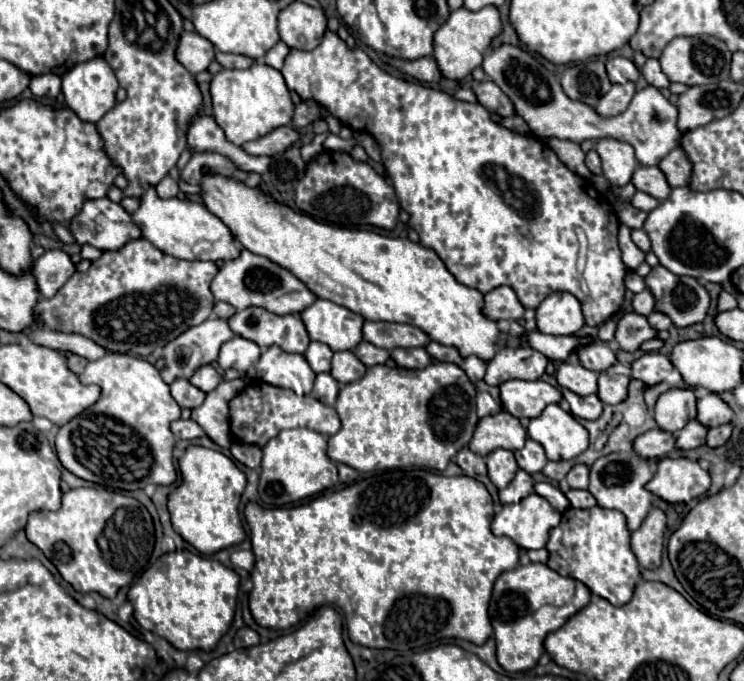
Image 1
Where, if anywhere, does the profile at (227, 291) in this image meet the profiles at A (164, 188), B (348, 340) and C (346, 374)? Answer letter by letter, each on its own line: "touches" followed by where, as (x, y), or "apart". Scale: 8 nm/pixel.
A: apart
B: touches (307, 306)
C: apart

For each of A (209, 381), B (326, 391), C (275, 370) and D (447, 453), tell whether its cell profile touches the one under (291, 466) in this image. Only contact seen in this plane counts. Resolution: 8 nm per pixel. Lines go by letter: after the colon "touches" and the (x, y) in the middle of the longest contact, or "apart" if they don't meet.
A: apart
B: apart
C: apart
D: touches (327, 453)

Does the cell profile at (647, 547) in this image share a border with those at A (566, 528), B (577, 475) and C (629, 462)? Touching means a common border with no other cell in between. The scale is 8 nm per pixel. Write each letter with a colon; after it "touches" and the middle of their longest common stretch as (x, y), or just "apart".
A: touches (633, 552)
B: apart
C: touches (643, 519)

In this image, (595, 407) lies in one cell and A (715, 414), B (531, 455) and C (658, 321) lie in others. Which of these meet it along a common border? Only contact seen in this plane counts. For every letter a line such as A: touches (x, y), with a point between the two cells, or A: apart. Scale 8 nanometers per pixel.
A: apart
B: apart
C: apart

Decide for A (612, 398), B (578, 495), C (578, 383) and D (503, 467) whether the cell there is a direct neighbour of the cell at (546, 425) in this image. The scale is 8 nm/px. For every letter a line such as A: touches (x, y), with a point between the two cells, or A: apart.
A: apart
B: apart
C: apart
D: apart

